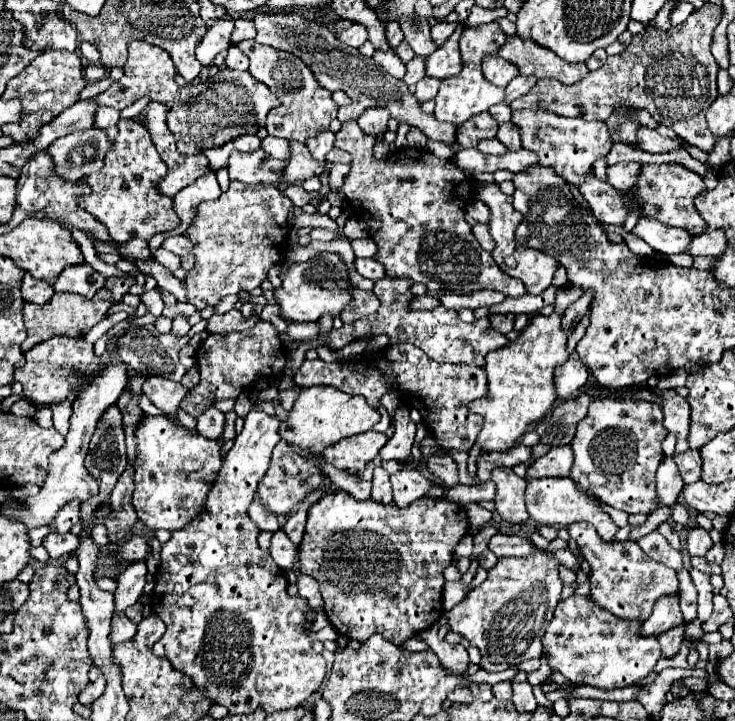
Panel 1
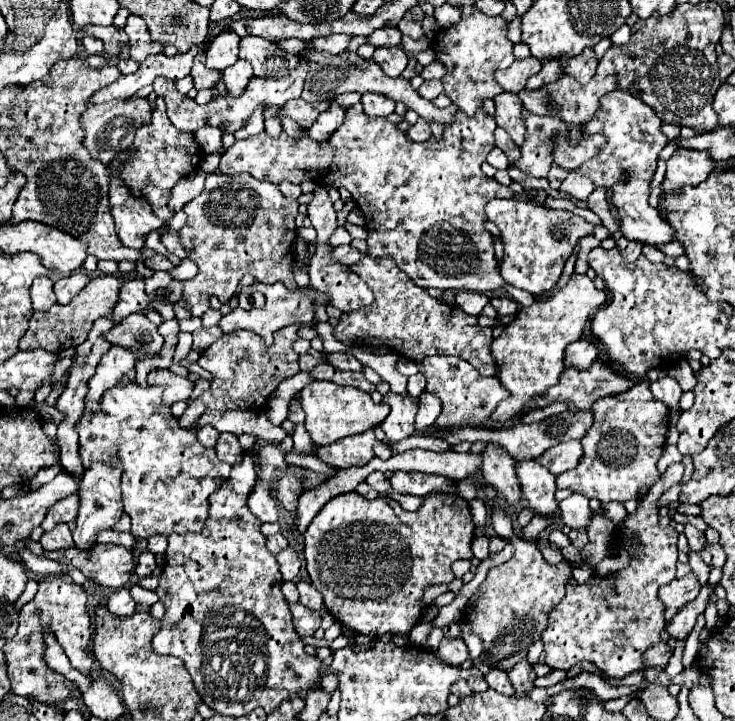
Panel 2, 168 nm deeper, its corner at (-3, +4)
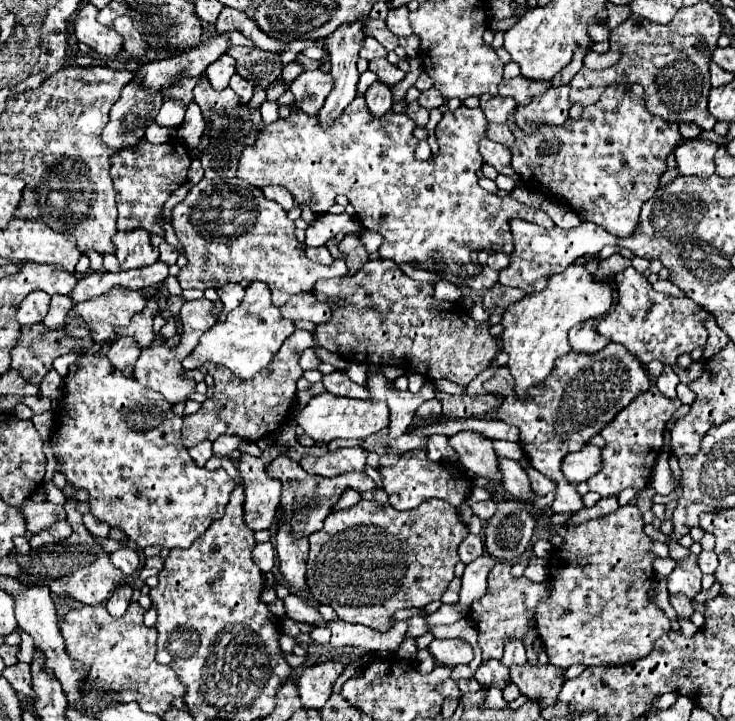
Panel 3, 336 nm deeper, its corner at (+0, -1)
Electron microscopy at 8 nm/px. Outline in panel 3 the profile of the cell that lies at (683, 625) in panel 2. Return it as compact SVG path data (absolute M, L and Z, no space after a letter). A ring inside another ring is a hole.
M685 595L671 597L671 605L675 607L679 619L691 619L691 615L693 615L693 611L695 611L695 609L693 609L693 603L691 603Z

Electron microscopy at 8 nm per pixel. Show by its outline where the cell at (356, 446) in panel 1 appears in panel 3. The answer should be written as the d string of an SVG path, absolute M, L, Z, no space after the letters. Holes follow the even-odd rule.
M341 447L337 451L327 451L323 457L303 455L299 465L313 475L335 477L347 471L365 471L367 451L363 447Z

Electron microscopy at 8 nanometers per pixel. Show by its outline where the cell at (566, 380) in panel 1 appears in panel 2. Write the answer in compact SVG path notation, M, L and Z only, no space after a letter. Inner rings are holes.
M580 338L566 348L566 366L588 370L596 358L598 358L598 346L588 338Z

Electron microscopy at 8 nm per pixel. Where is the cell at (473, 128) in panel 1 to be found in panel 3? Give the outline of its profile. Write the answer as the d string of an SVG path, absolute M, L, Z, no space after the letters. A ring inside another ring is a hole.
M357 95L347 111L337 119L333 129L321 129L317 117L305 115L303 111L291 113L289 119L279 119L277 123L265 127L255 145L245 145L239 163L237 177L249 181L255 187L265 185L283 185L287 187L297 207L311 207L315 213L327 213L335 201L335 195L343 193L349 197L349 203L355 207L355 215L361 225L369 231L383 235L383 245L379 247L379 255L383 259L393 259L397 265L401 263L417 263L421 269L439 277L439 281L447 281L445 275L451 273L459 279L475 277L483 271L481 263L473 263L473 253L495 250L507 254L513 251L513 237L507 219L519 217L531 223L539 223L543 227L553 227L555 223L541 209L527 207L513 197L497 197L479 187L477 171L483 167L483 157L479 155L479 141L485 137L487 119L481 109L459 107L457 111L447 111L438 123L435 134L439 150L437 155L425 161L415 157L415 123L403 113L387 113L383 119L375 119L369 115L367 105L363 103L363 95Z

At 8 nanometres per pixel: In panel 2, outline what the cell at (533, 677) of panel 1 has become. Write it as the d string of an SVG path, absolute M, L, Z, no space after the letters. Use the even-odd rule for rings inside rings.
M554 669L548 674L537 677L534 681L535 687L547 688L553 686L559 682L563 682L566 679L566 671Z

